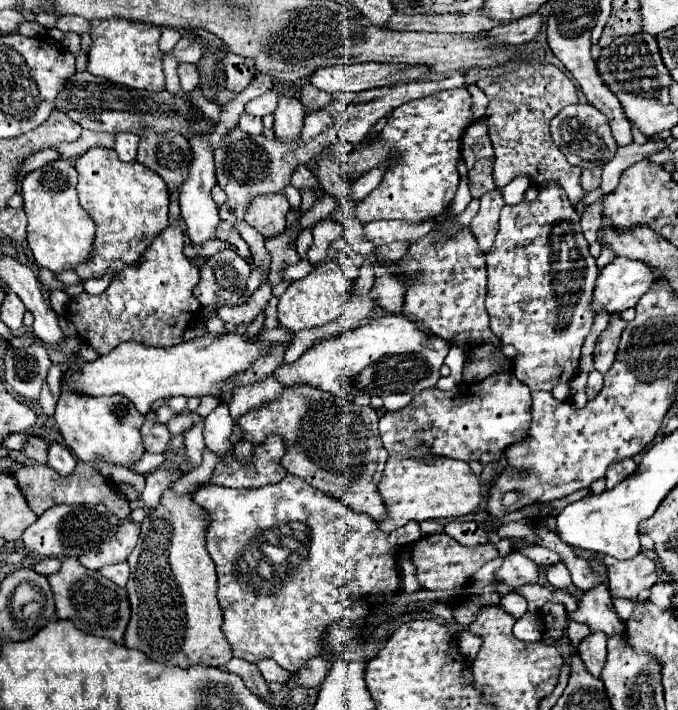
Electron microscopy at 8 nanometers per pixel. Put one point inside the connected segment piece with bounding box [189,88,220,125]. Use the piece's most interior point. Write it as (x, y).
(211, 110)

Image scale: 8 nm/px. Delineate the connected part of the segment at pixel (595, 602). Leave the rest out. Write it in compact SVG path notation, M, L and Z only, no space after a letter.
M600 559L588 561L592 573L602 577L602 583L594 585L592 589L584 591L578 603L578 609L570 613L574 621L586 623L592 631L602 631L602 633L624 633L626 625L618 617L612 597L608 593L608 569L604 569L604 563Z

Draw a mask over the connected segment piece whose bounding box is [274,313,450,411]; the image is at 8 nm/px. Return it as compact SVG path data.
M384 315L356 329L312 345L292 365L280 365L274 377L284 385L310 383L330 391L342 399L352 399L358 393L378 395L388 411L406 407L418 393L430 389L440 379L440 367L448 355L450 343L442 337L428 335L404 315Z

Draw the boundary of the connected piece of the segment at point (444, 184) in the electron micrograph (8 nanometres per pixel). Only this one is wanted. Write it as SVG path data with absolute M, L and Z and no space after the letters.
M466 87L440 91L396 107L376 139L356 145L342 165L342 177L346 181L356 181L376 165L388 163L380 185L356 205L354 217L360 223L376 219L420 223L436 219L442 211L446 211L458 189L462 137L472 119L472 95Z

